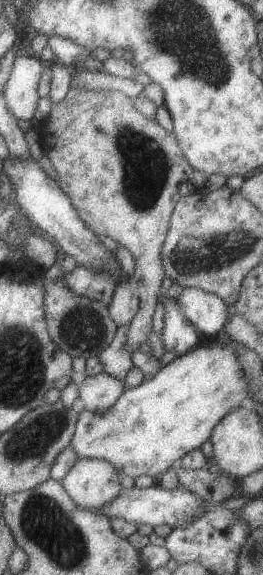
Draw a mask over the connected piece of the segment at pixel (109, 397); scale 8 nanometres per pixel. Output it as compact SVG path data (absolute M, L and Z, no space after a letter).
M108 370L99 375L86 375L78 380L78 386L83 407L100 414L109 411L126 392L123 382Z

